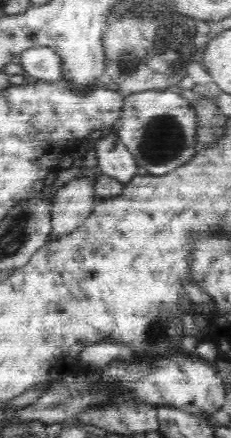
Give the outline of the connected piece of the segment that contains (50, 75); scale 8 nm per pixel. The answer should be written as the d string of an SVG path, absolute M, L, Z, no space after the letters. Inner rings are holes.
M40 46L24 50L19 55L26 77L34 77L36 82L54 83L63 78L62 62L56 51Z

